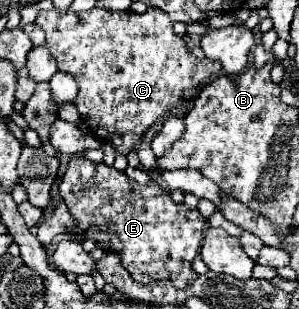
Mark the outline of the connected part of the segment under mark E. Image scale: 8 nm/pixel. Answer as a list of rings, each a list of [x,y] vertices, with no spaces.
[[[73,156],[69,160],[67,172],[61,178],[59,194],[67,202],[67,208],[75,220],[75,226],[67,230],[65,236],[75,242],[93,240],[95,244],[99,244],[103,252],[115,252],[133,280],[141,284],[151,284],[157,280],[173,280],[177,290],[185,290],[199,276],[191,268],[191,264],[201,250],[203,218],[197,210],[187,210],[185,202],[179,202],[179,204],[173,202],[157,182],[139,184],[133,178],[129,178],[125,172],[113,166],[107,166],[103,162],[101,164],[91,162],[85,156]]]

